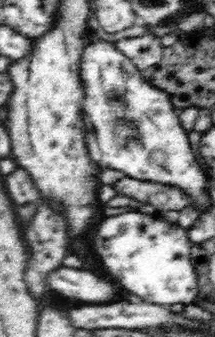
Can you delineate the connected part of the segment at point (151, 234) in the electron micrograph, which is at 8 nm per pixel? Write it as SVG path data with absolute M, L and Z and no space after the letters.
M131 210L104 217L95 227L94 246L108 275L146 302L172 305L192 304L198 295L198 277L192 266L189 230L172 224L157 214Z

